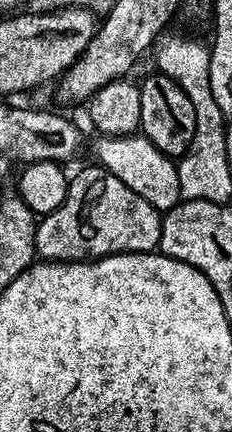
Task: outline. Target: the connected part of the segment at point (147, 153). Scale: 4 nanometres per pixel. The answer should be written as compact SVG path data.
M141 134L133 136L102 136L99 139L98 156L101 167L106 168L133 190L140 194L144 202L148 202L153 208L165 214L170 208L174 208L182 200L180 194L180 174L178 165L169 156L165 156L156 146L152 146L149 138Z

